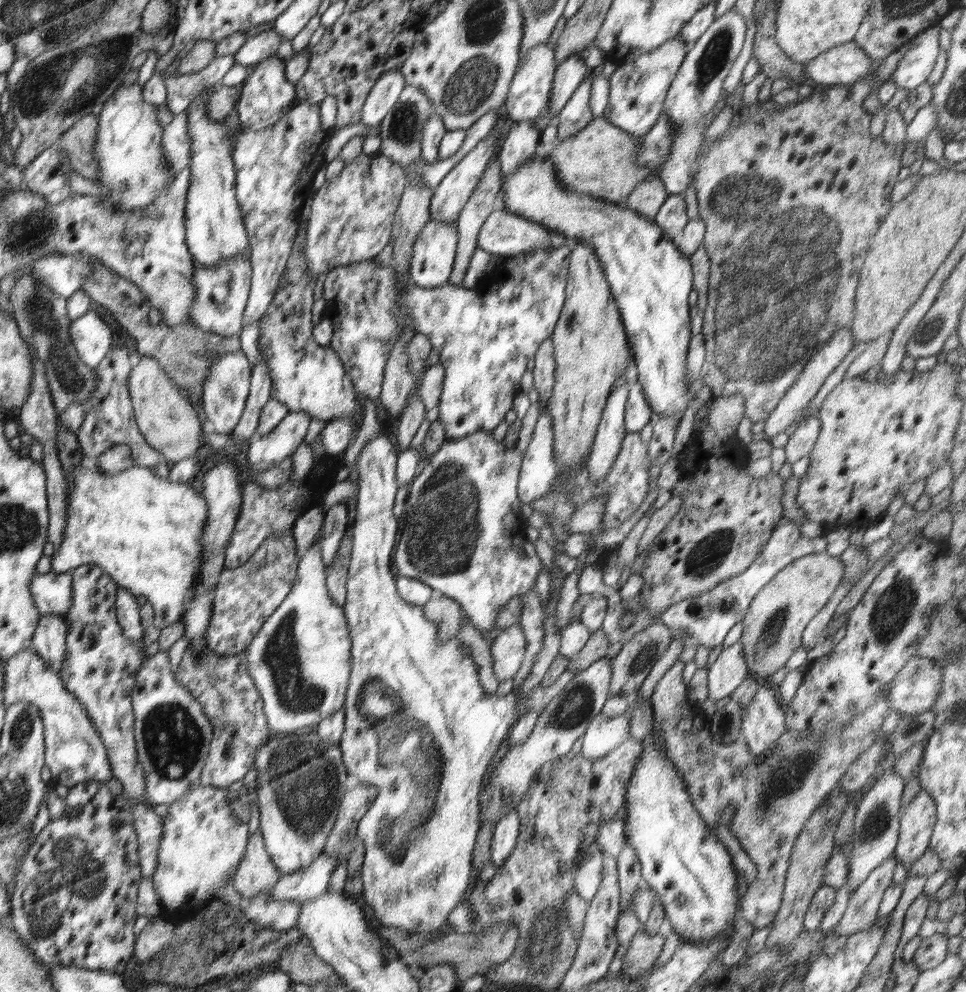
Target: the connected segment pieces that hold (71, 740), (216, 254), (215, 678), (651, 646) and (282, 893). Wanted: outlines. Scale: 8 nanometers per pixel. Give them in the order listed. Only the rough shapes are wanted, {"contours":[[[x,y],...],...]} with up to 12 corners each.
{"contours":[[[32,648],[2,666],[5,704],[35,704],[45,765],[71,790],[108,782],[89,713]],[[187,106],[185,242],[196,264],[250,256],[226,124]],[[246,651],[196,656],[175,681],[214,729],[200,785],[226,789],[270,731]],[[662,622],[612,659],[611,696],[636,693],[674,631]],[[322,852],[304,871],[281,875],[271,900],[304,904],[328,891],[340,859]]]}

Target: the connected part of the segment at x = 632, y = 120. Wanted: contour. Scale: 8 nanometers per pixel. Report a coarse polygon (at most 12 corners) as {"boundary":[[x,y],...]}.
{"boundary":[[678,36],[619,65],[602,118],[636,138],[662,117]]}

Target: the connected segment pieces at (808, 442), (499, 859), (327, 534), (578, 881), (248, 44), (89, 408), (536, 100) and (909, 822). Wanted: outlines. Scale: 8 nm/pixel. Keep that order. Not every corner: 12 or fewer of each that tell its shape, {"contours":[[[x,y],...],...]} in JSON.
{"contours":[[[817,416],[796,427],[784,446],[792,464],[810,454],[820,434]],[[508,812],[496,824],[490,864],[500,867],[511,855],[519,817]],[[346,503],[324,513],[321,557],[331,566],[349,528]],[[595,842],[581,856],[573,890],[590,903],[599,887],[604,861]],[[273,29],[248,37],[233,54],[248,68],[276,55],[283,38]],[[116,346],[95,368],[95,398],[76,434],[84,458],[128,444],[152,469],[162,453],[135,421],[128,377],[138,356]],[[547,42],[511,80],[503,118],[532,122],[548,106],[556,67]],[[922,788],[901,812],[894,853],[906,871],[929,848],[937,821]]]}

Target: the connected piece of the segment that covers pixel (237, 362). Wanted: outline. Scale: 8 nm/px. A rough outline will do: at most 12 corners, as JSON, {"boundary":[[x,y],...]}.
{"boundary":[[242,350],[209,366],[202,406],[214,432],[229,435],[251,388]]}

